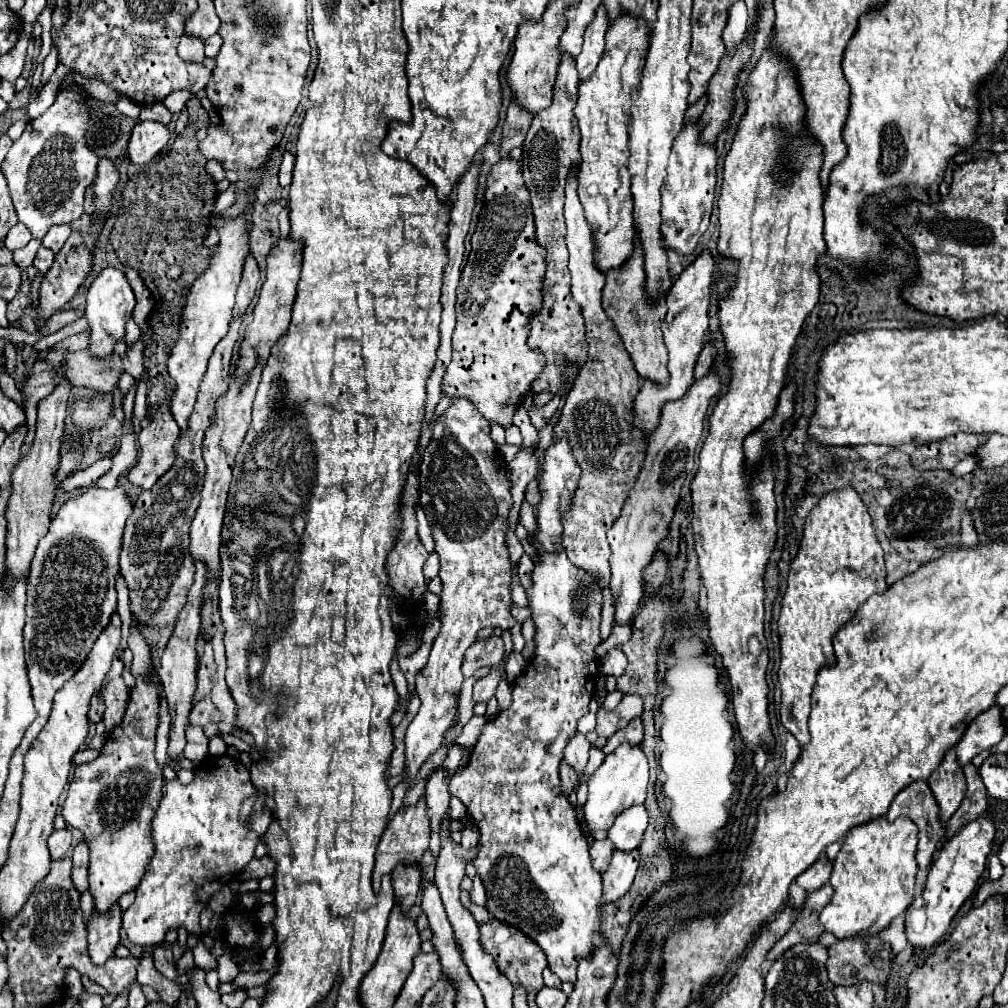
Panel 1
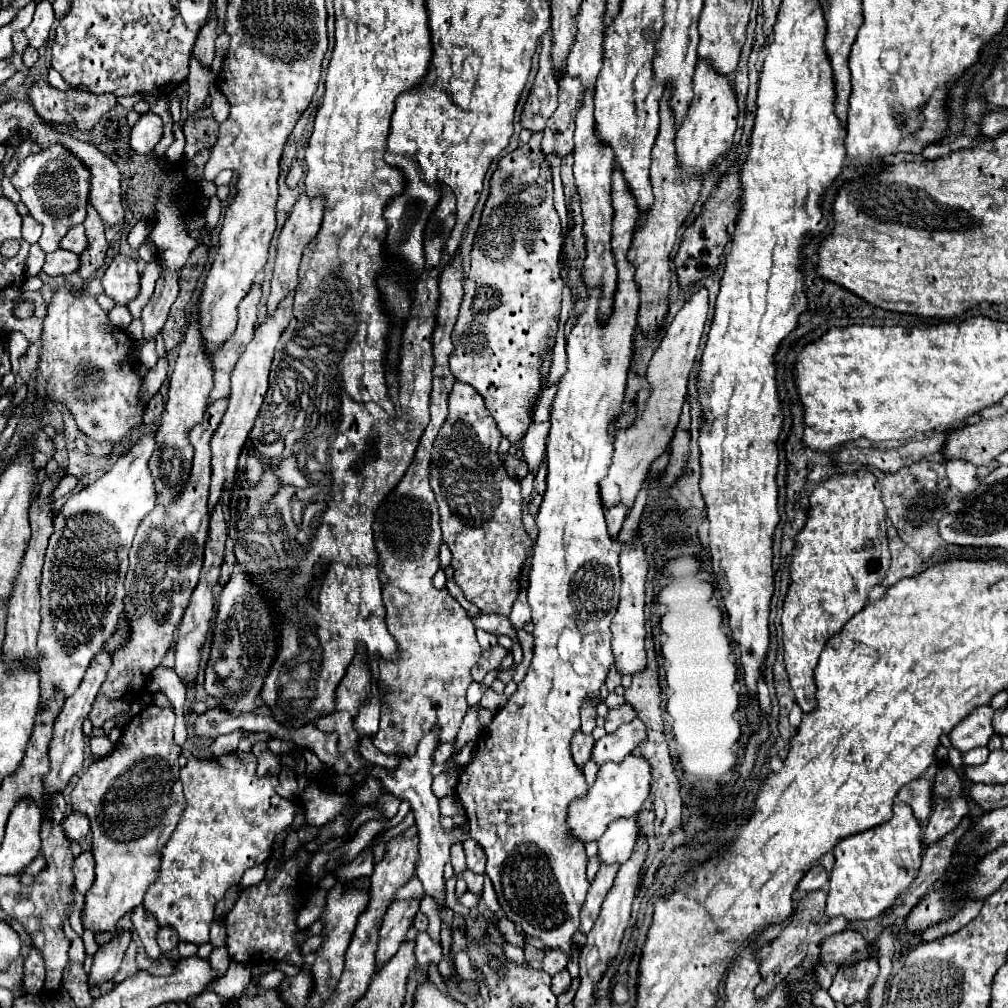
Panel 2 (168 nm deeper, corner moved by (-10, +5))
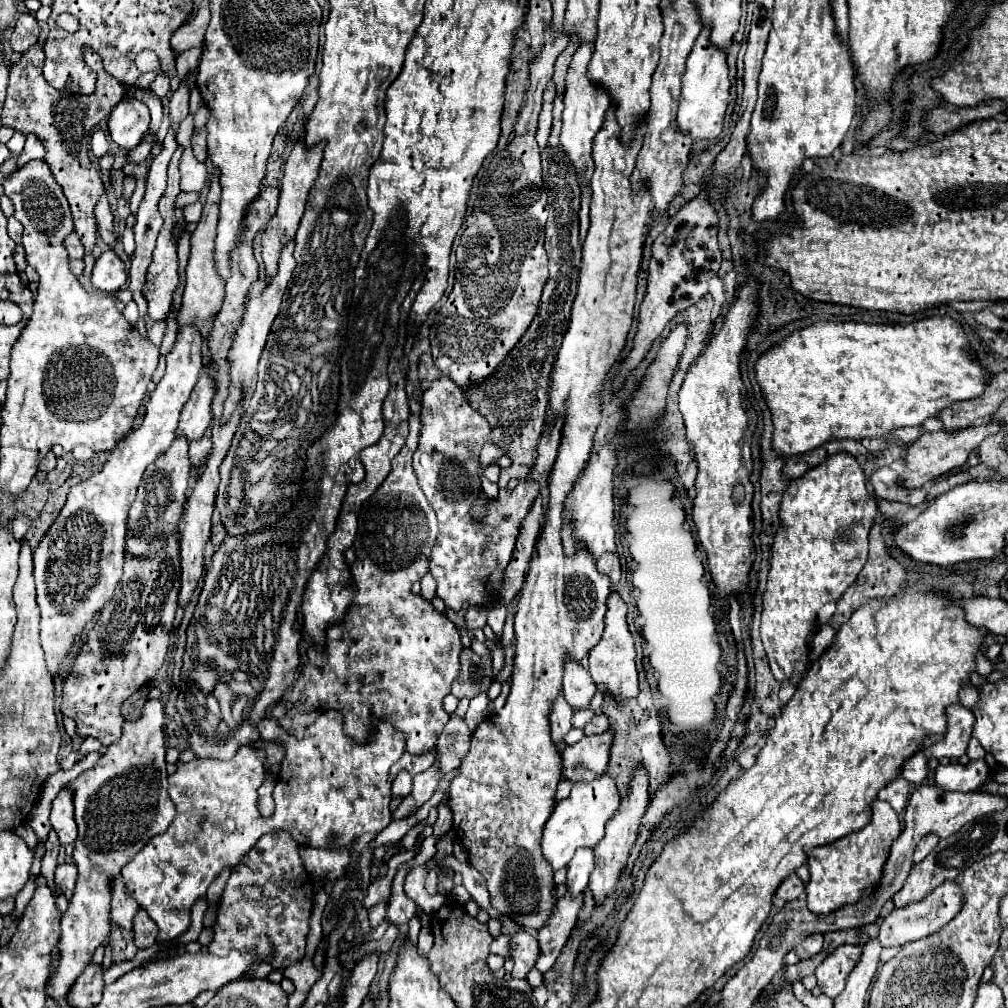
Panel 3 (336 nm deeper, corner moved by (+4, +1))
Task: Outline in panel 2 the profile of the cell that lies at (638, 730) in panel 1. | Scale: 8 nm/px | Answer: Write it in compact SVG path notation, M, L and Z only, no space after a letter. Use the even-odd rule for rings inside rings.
M633 719L625 725L621 725L615 733L607 733L603 739L595 741L591 759L597 765L603 765L605 761L623 761L645 737L645 725L639 719Z

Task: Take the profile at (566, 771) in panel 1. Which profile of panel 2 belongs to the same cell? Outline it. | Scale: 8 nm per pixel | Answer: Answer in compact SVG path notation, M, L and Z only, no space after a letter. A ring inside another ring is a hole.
M581 729L575 731L573 739L571 739L571 755L575 759L575 763L581 767L591 759L591 749L593 749L593 735L591 733L583 733Z

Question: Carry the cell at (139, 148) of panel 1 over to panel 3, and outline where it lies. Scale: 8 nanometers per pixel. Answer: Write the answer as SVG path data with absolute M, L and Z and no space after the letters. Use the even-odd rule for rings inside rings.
M119 101L109 117L109 135L125 151L135 149L149 129L149 109L145 103Z

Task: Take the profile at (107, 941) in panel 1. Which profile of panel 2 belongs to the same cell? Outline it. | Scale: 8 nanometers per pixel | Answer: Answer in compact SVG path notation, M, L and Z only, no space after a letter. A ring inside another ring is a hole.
M115 933L113 941L101 945L93 957L93 967L89 971L89 987L101 987L103 983L113 981L123 961L123 955L131 943L131 933Z

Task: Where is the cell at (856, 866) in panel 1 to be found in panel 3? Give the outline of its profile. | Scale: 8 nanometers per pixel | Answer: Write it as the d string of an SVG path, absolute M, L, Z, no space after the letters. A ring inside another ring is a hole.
M877 799L871 809L873 817L867 827L835 843L821 845L809 851L811 881L807 883L807 905L811 913L829 915L845 905L857 903L863 897L871 897L877 891L883 877L883 867L891 853L891 845L901 835L901 823L887 801Z

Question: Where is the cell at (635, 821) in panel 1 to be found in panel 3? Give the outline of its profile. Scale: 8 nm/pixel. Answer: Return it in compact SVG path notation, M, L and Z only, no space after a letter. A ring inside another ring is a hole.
M581 847L575 851L575 857L569 863L569 873L567 873L567 885L571 895L579 895L585 891L587 881L591 871L595 869L595 853L591 847Z

